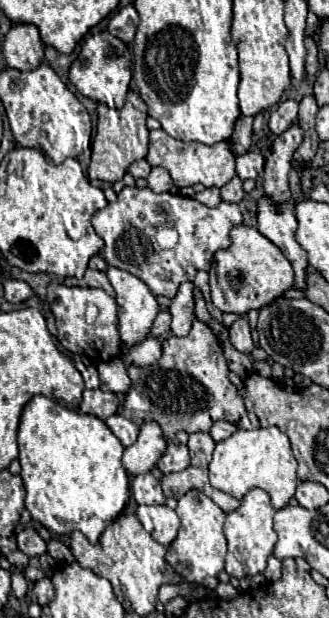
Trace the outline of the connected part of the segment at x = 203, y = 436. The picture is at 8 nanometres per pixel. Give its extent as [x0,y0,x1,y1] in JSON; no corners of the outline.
[188,432,216,470]

